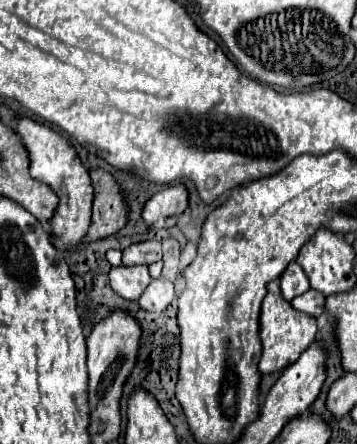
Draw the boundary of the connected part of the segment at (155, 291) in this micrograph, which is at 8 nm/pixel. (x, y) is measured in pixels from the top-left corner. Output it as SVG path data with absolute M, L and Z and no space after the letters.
M156 279L148 285L148 289L138 299L138 305L146 311L164 311L174 301L174 283L166 279Z

